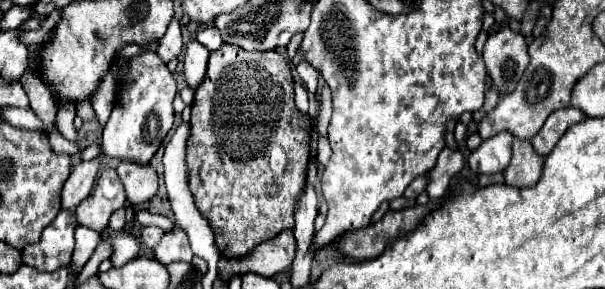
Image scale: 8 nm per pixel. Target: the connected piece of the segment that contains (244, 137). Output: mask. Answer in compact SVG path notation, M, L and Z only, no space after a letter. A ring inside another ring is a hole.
M224 43L218 51L210 53L208 59L208 71L204 81L200 83L200 87L196 89L194 95L194 103L192 103L192 139L188 141L188 169L190 169L190 191L194 195L196 207L198 211L208 219L208 223L214 229L216 235L216 245L218 251L224 259L242 259L246 255L250 255L256 245L276 237L280 231L284 229L292 229L294 227L294 209L296 203L306 187L306 169L308 169L308 159L310 159L310 135L312 135L312 117L308 113L298 111L296 103L294 103L294 81L292 81L292 73L290 73L290 65L288 61L282 57L282 53L278 51L244 51L236 45ZM276 185L278 191L274 195L268 193L268 187Z

